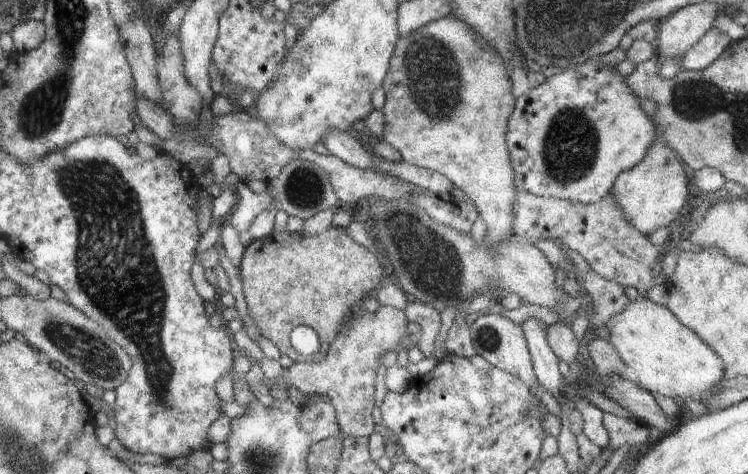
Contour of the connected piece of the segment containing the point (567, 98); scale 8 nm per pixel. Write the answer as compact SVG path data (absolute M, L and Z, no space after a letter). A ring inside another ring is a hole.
M597 58L591 64L564 68L564 72L546 78L543 84L515 100L505 139L513 183L518 191L522 189L544 198L591 205L612 190L621 172L635 167L643 159L652 143L665 142L652 118L640 108L640 98L632 94L625 78L616 74L615 68L604 66Z

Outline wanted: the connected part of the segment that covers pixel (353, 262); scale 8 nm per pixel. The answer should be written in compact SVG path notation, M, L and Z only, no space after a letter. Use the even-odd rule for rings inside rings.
M332 226L327 230L324 230L321 234L318 234L318 236L291 233L288 230L284 232L273 230L268 236L265 236L260 240L254 239L245 248L239 268L240 276L242 277L241 285L246 301L247 312L252 317L252 320L256 322L256 326L259 330L258 334L264 336L264 338L268 338L268 340L270 340L270 342L278 348L282 355L289 356L295 363L317 363L324 360L332 339L339 333L340 330L342 330L342 326L345 324L346 319L349 317L353 309L360 306L363 297L366 297L370 293L375 293L376 289L382 284L381 281L385 274L385 271L381 268L380 263L378 263L377 256L374 253L364 247L364 245L360 245L351 239L344 229ZM302 325L309 326L312 330L315 330L318 333L321 342L320 348L316 351L316 354L313 354L312 356L301 355L299 352L296 352L294 347L290 344L290 333L297 326Z

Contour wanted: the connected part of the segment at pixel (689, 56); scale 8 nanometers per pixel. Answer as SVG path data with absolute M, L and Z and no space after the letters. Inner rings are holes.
M712 27L684 56L682 70L696 71L712 64L732 42L730 36Z

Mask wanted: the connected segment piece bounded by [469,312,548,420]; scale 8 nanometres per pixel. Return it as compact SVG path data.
M485 312L472 322L472 325L469 326L469 331L471 332L476 352L482 356L484 360L487 360L491 365L494 365L500 370L520 377L525 382L525 386L529 388L529 391L533 396L532 400L535 404L535 411L540 420L542 420L543 416L548 413L548 411L544 404L540 402L539 397L535 394L536 386L539 382L533 362L531 361L531 354L527 347L527 340L524 336L522 327L511 321L509 318L504 317L504 315Z

